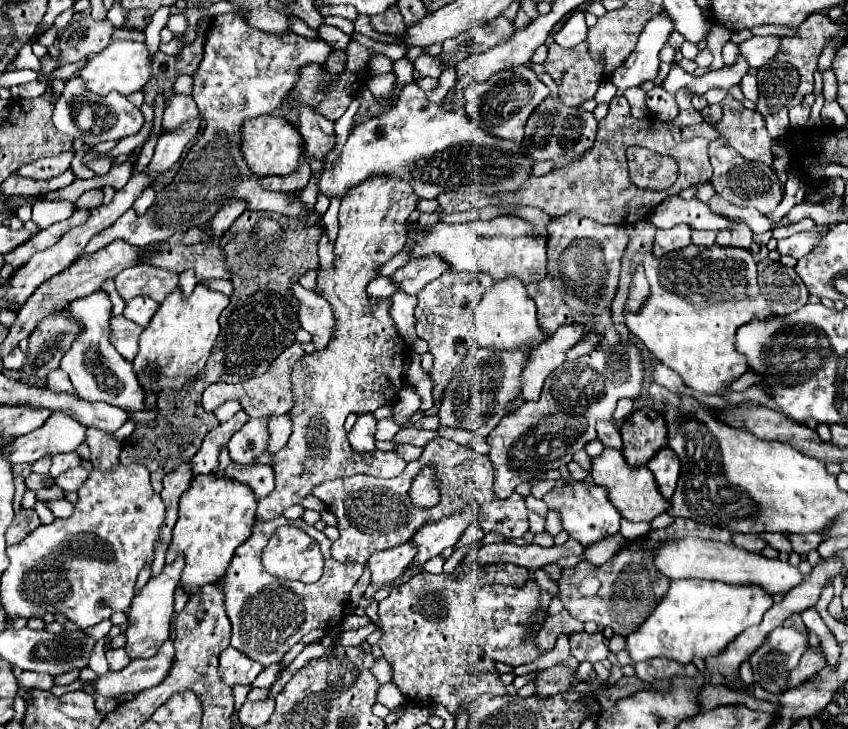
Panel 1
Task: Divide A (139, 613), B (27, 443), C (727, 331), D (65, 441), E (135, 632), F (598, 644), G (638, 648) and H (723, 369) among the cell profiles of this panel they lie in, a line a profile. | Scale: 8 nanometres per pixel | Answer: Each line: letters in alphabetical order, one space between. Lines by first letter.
A E
B D
C H
F
G

